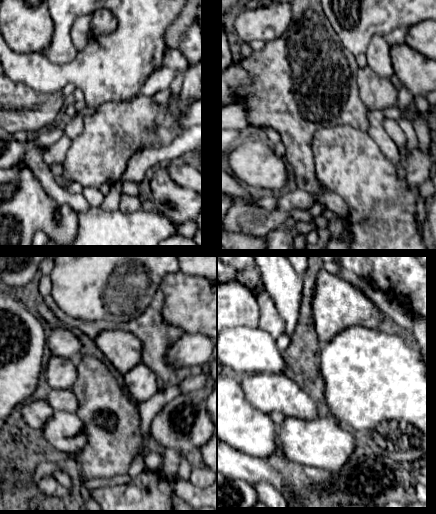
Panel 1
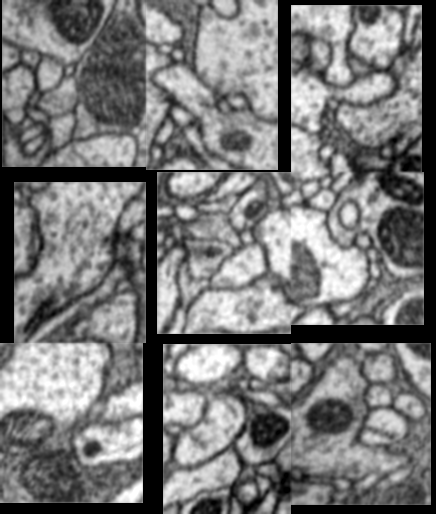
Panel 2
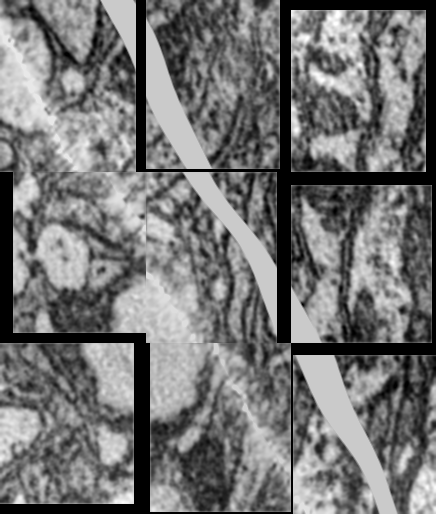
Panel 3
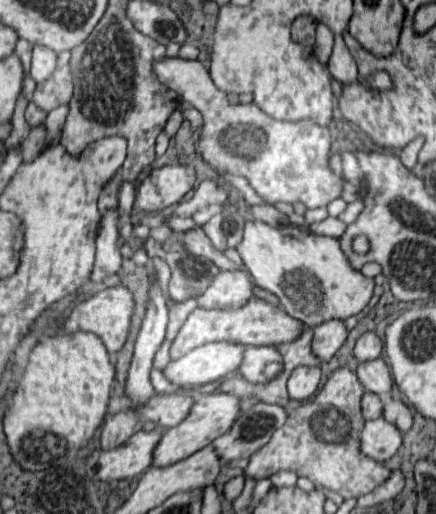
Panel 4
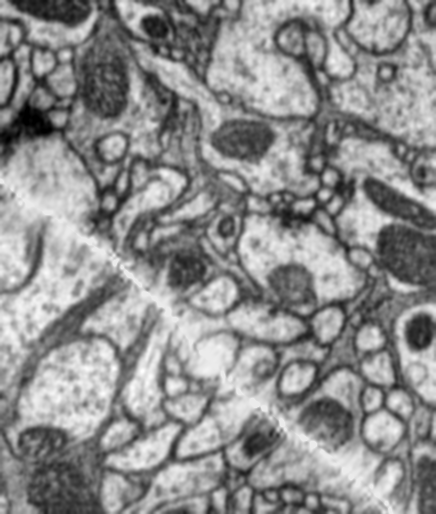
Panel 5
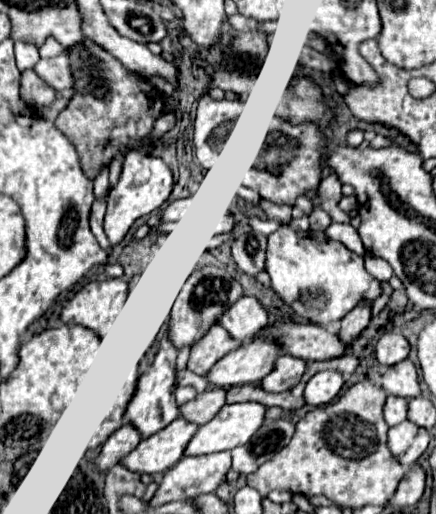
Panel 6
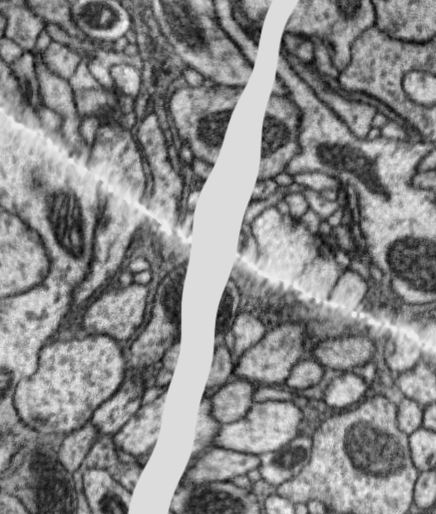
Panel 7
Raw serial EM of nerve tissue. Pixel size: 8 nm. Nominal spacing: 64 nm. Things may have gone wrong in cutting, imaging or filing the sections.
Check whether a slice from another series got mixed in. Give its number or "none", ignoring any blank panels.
3

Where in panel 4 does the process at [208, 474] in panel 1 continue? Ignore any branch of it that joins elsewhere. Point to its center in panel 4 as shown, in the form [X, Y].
[234, 487]

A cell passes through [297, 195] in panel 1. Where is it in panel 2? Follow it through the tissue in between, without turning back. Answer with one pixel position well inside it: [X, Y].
[187, 213]

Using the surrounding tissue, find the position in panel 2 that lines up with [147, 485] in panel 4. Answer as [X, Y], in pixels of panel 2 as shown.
[173, 482]

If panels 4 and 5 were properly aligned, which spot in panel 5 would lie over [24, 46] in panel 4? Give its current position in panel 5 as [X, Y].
[23, 45]

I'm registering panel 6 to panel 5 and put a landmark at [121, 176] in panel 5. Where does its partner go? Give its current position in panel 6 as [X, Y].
[116, 176]

